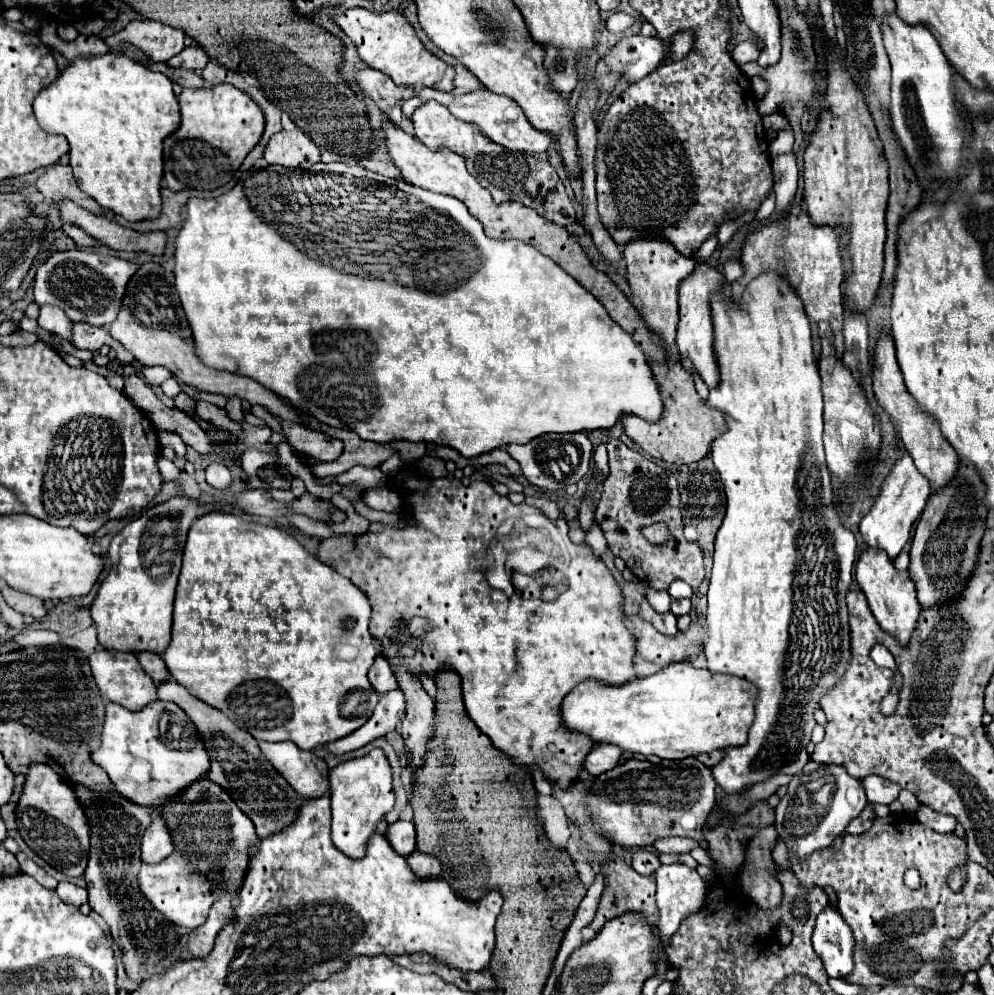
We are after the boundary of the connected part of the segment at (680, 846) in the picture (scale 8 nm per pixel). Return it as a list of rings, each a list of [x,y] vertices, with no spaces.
[[[667,837],[667,839],[661,839],[661,853],[689,853],[697,845],[699,845],[697,839]]]

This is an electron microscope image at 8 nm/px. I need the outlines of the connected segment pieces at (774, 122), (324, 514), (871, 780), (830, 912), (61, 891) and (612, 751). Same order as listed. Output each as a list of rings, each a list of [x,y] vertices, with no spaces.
[[[778,112],[771,113],[762,117],[766,131],[770,130],[770,128],[775,131],[791,128],[787,122],[788,120],[779,114],[777,115],[777,113]]]
[[[301,495],[299,499],[295,499],[293,503],[293,511],[297,513],[305,513],[311,519],[319,519],[319,521],[329,521],[329,505],[323,501],[321,505],[315,503],[313,495]]]
[[[867,775],[865,779],[861,779],[863,787],[865,787],[865,793],[867,793],[867,799],[869,803],[883,803],[883,805],[889,805],[891,801],[897,799],[901,787],[893,781],[887,781],[887,779],[881,779],[877,775]]]
[[[831,901],[827,903],[827,907],[815,919],[813,949],[821,957],[821,961],[823,961],[825,971],[827,971],[829,977],[843,979],[853,969],[853,959],[851,959],[851,955],[853,955],[853,933],[851,933],[849,925],[843,921],[843,917],[839,915],[839,911],[835,909],[835,905]]]
[[[61,881],[55,891],[57,891],[57,895],[59,895],[65,903],[69,903],[69,905],[79,907],[79,905],[87,903],[87,889],[85,889],[85,887],[73,885],[73,883],[69,883],[69,881]]]
[[[597,745],[587,755],[587,759],[583,763],[583,769],[589,775],[599,775],[599,773],[603,773],[607,769],[613,769],[617,765],[619,757],[621,757],[621,749],[619,747],[613,747],[613,745]]]

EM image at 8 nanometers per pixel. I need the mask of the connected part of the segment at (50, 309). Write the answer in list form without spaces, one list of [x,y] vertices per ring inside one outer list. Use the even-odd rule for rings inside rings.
[[[49,305],[41,307],[37,323],[43,329],[51,331],[51,333],[55,333],[55,335],[59,335],[59,337],[69,341],[69,327],[73,323],[67,319],[67,315],[59,307]]]

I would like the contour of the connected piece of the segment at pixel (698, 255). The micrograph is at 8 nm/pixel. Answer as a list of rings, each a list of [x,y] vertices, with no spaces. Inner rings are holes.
[[[715,234],[712,235],[709,239],[707,239],[707,241],[705,241],[701,245],[700,250],[698,250],[695,253],[693,258],[698,263],[704,262],[712,255],[717,246],[718,246],[717,234]]]

